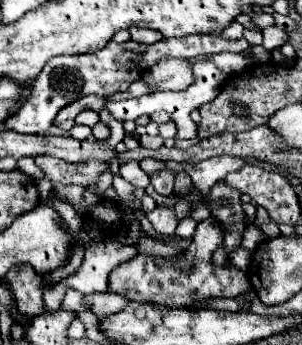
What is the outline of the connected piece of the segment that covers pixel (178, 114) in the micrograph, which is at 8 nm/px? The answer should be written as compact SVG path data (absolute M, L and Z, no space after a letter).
M205 60L205 62L195 62L195 64L193 64L193 72L195 72L195 82L193 82L189 88L181 90L181 92L153 92L153 94L145 94L145 96L139 96L139 98L129 98L129 100L123 100L123 102L109 102L109 104L107 104L107 110L111 112L111 116L113 116L115 120L121 120L121 122L125 122L125 120L137 120L137 118L143 116L143 114L151 116L153 112L163 110L163 112L167 112L167 114L171 116L171 120L173 120L177 126L176 139L191 140L191 138L197 138L197 124L191 120L189 114L191 114L195 108L199 108L201 104L211 102L211 100L219 94L219 90L223 88L223 84L225 84L225 80L227 80L227 74L223 74L223 72L221 72L213 62L209 62L209 60Z

